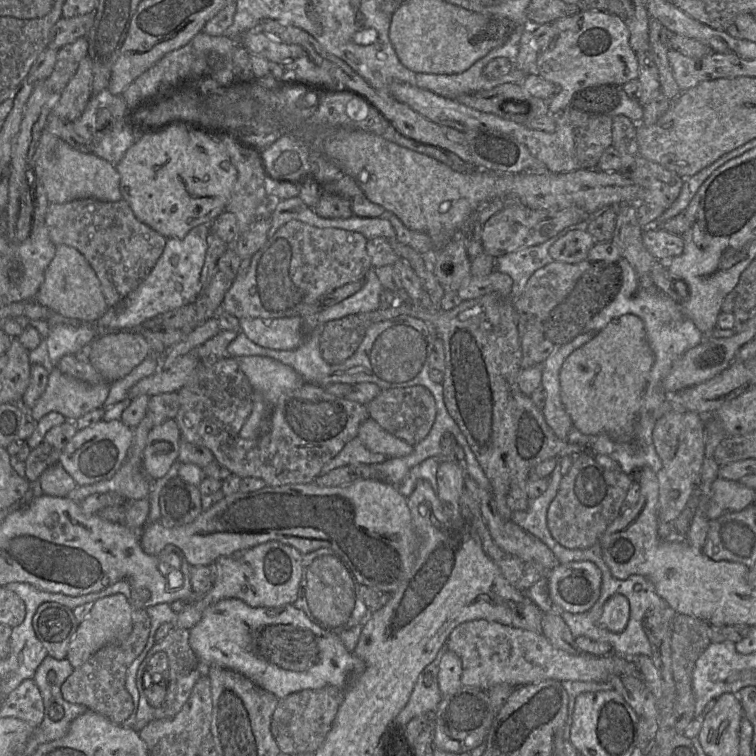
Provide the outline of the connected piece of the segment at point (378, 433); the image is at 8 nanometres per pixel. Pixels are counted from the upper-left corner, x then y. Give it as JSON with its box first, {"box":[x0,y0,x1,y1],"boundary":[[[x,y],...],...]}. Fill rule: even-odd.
{"box":[358,417,414,458],"boundary":[[[369,417],[360,426],[358,436],[370,451],[388,458],[408,456],[414,449],[414,445],[390,434]]]}

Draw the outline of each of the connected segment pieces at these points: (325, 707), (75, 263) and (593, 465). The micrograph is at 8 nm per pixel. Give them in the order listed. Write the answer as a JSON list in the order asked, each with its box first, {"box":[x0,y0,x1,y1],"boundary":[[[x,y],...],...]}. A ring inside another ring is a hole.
[{"box":[271,686,344,754],"boundary":[[[325,686],[321,689],[304,689],[279,700],[271,721],[271,733],[280,749],[286,754],[315,752],[331,729],[344,697],[344,688]]]},{"box":[34,245,109,322],"boundary":[[[67,245],[57,246],[34,300],[64,317],[87,322],[97,321],[109,309],[94,269],[82,253]]]},{"box":[547,452,633,549],"boundary":[[[589,452],[574,457],[569,471],[563,476],[557,495],[547,512],[547,525],[553,538],[569,549],[586,549],[597,542],[606,528],[621,514],[621,506],[633,483],[629,474],[621,470],[608,470],[602,467]]]}]

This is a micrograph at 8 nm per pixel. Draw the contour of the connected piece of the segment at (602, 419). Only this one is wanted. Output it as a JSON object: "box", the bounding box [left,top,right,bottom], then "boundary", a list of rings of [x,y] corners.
{"box":[559,314,654,442],"boundary":[[[626,314],[613,320],[592,340],[572,352],[561,367],[559,379],[561,401],[573,425],[586,435],[604,434],[615,442],[633,441],[642,396],[654,361],[654,353],[647,341],[644,322],[634,314]]]}

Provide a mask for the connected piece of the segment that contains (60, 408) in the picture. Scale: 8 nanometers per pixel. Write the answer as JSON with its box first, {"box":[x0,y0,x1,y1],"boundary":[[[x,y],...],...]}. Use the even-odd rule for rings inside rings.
{"box":[27,366,111,422],"boundary":[[[56,366],[49,373],[46,388],[34,406],[27,410],[29,418],[38,422],[50,412],[58,412],[68,421],[101,408],[111,383],[92,385],[63,374]]]}

